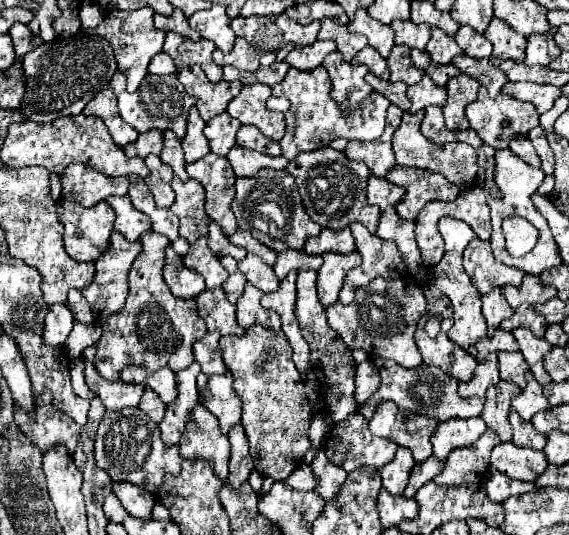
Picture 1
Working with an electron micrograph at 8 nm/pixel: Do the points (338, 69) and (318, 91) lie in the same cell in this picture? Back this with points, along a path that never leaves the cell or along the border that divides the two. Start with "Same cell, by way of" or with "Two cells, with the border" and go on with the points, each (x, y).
Two cells, with the border (322, 65), (329, 74), (331, 82), (330, 96), (346, 116), (360, 109), (364, 100), (367, 100), (373, 91)

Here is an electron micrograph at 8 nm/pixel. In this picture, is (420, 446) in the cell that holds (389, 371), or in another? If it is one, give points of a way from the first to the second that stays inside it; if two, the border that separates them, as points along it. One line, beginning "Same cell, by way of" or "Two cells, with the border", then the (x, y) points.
Two cells, with the border (381, 402), (382, 400), (389, 400), (395, 402), (396, 406), (402, 410), (409, 410), (430, 418)

